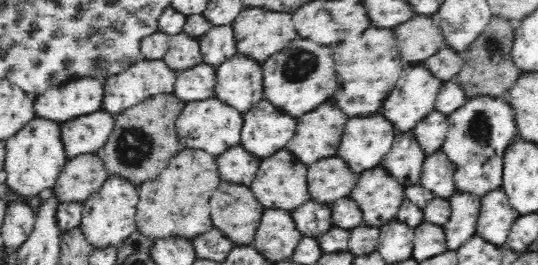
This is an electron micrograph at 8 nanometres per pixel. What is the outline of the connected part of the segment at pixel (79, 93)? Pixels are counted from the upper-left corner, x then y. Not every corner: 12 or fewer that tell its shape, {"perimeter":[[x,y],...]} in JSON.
{"perimeter":[[81,79],[36,95],[36,117],[65,123],[99,109],[101,83]]}

